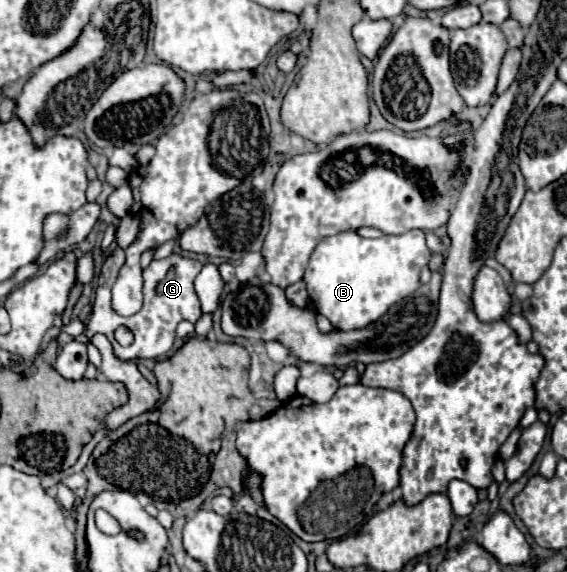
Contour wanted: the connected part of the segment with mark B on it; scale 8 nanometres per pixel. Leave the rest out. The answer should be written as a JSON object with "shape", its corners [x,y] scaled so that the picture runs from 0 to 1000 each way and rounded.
{"shape":[[[744,400],[667,418],[646,418],[624,404],[593,407],[561,425],[536,477],[547,530],[582,558],[589,575],[621,579],[646,572],[741,502],[741,474],[755,463],[758,446]]]}

